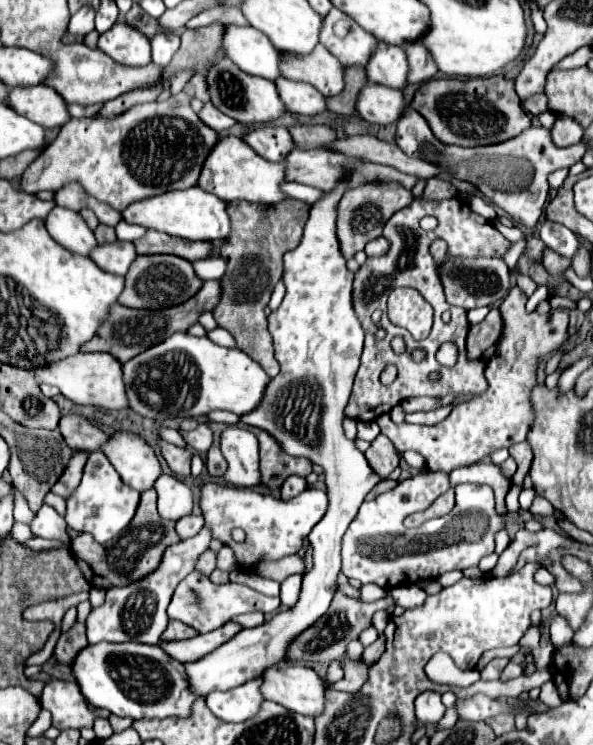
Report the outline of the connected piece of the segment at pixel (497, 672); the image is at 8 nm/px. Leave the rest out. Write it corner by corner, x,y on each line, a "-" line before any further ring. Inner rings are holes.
495,658
491,660
483,670
481,670
481,678
483,680
497,680
505,668
505,664
509,662
509,658

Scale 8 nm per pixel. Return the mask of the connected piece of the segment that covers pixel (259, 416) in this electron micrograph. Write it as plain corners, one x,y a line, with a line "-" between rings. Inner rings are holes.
341,184
311,206
311,216
305,224
301,244
283,256
283,282
287,294
279,310
269,314
269,332
273,336
275,358
281,364
281,372
269,382
259,408
241,416
241,422
273,434
287,454
305,456
325,470
329,508
309,534
309,542
313,546
313,568
303,574
301,598
293,608
281,610
261,626
241,630
235,638
205,658
185,664
191,690
199,696
207,696
213,690
231,690
243,682
263,676
265,670
285,660
287,644
291,644
295,636
313,626
313,622
327,612
337,592
343,534
355,518
367,492
384,480
369,468
363,452
355,446
357,440
373,442
377,438
377,422
357,426
355,440
349,440
341,426
363,352
363,326
353,308
355,276
347,270
335,236
335,208
343,192
345,186
-
301,386
317,390
321,404
311,408
293,406
293,392

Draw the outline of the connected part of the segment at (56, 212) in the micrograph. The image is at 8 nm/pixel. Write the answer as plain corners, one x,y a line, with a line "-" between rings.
55,206
49,212
45,226
47,226
47,232
51,234
51,238
73,254
89,256
91,250
97,246
95,234
87,228
85,220
73,210

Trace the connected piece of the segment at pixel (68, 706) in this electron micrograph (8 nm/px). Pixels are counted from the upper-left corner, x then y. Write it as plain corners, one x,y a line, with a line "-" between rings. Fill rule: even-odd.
55,680
57,686
57,700
55,700
55,710
53,710
53,726
57,728
83,728
91,726
97,716
107,718
107,710
97,710
91,712
87,708
87,702
75,682
63,682

